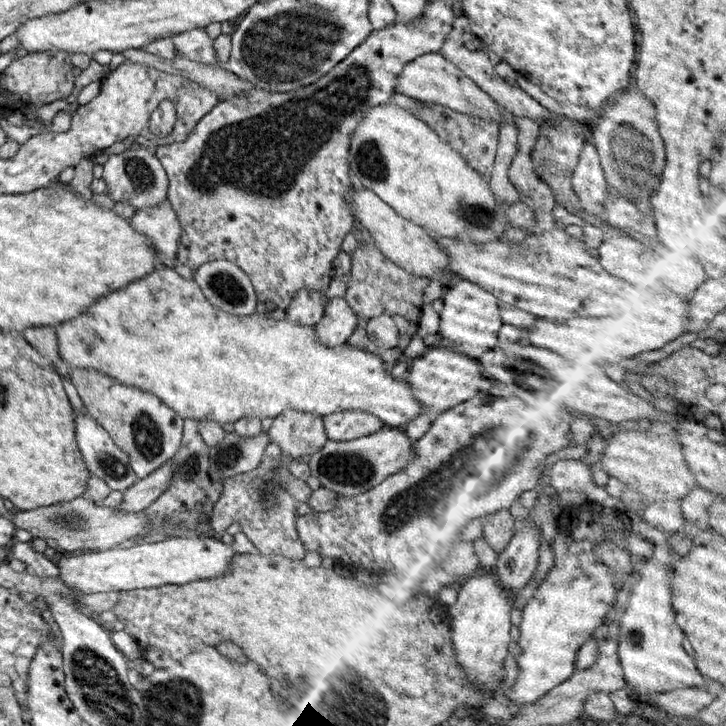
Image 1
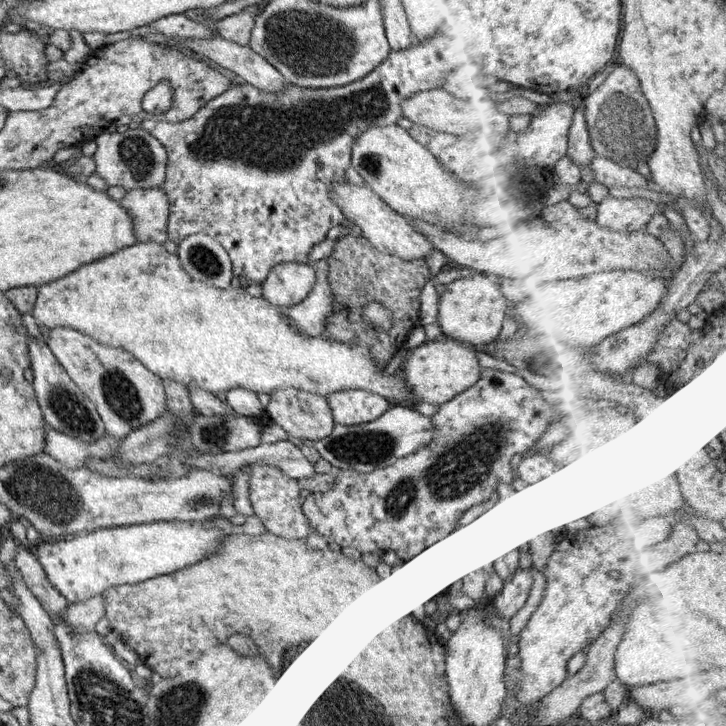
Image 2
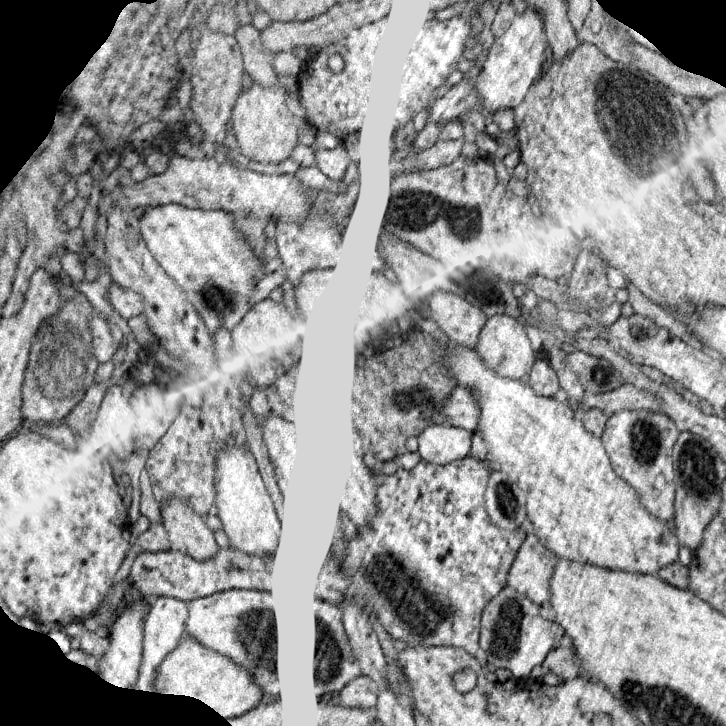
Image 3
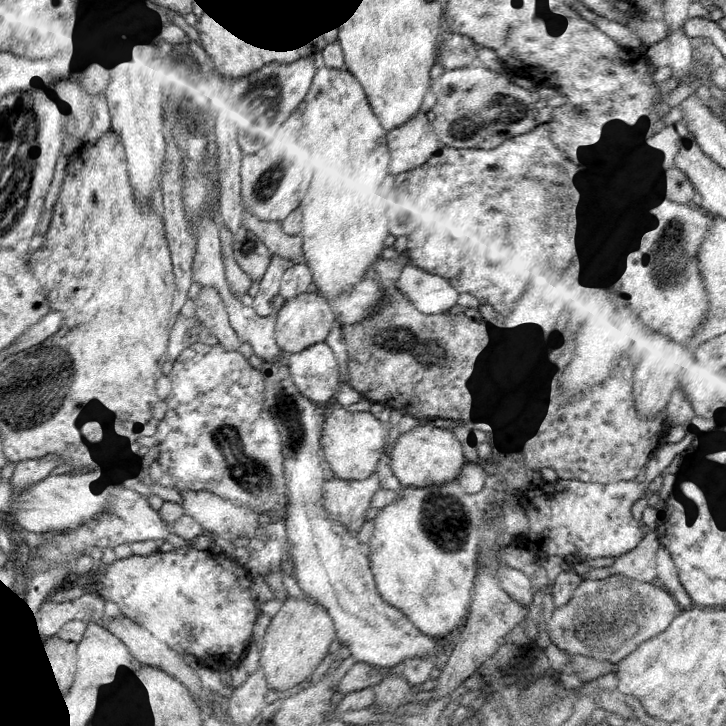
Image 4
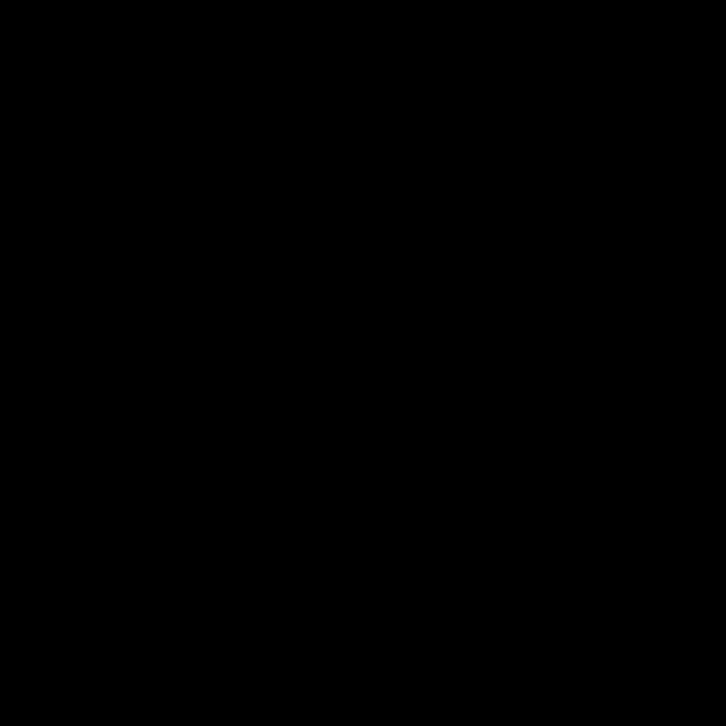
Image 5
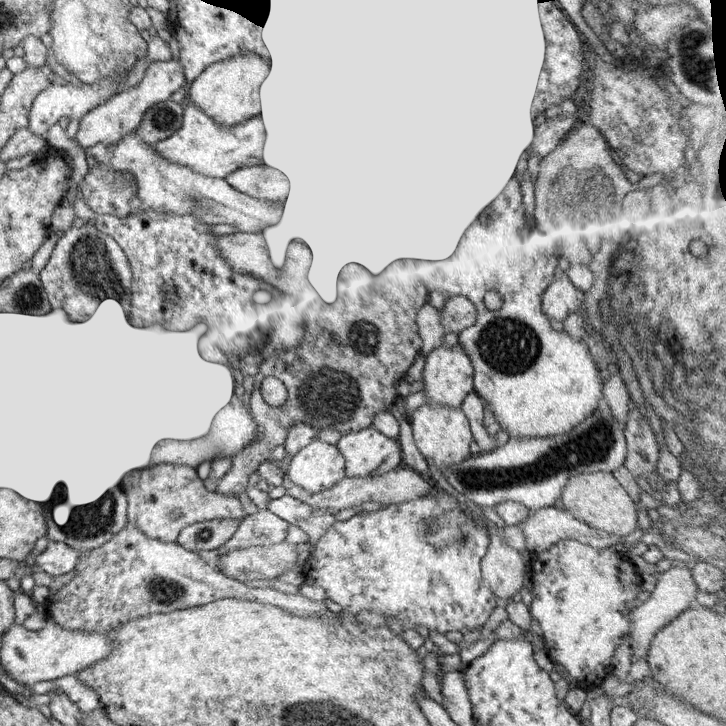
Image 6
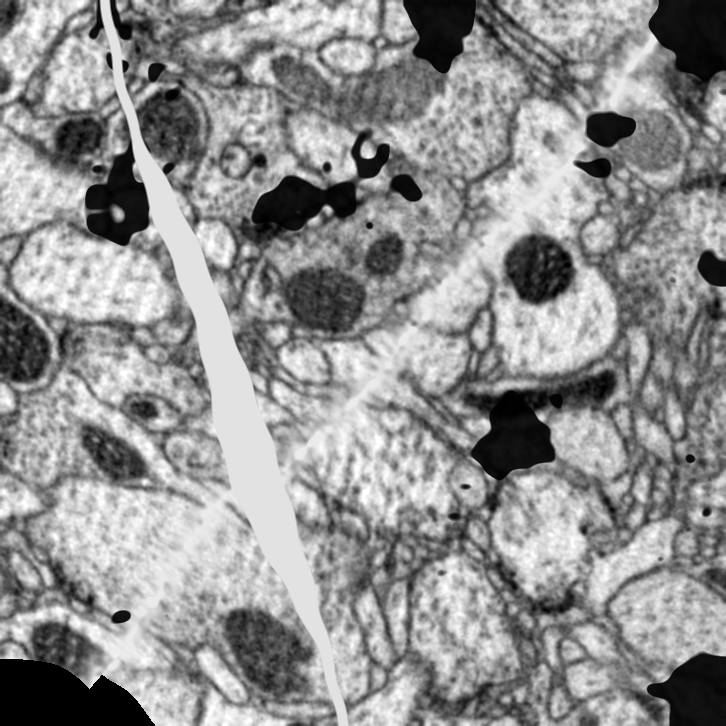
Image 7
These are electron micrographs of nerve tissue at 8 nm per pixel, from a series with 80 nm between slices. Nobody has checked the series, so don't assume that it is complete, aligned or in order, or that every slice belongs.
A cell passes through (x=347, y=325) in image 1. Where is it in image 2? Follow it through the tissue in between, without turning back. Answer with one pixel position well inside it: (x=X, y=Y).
(x=308, y=319)

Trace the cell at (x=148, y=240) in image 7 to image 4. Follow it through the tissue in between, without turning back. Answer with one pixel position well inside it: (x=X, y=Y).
(x=408, y=145)

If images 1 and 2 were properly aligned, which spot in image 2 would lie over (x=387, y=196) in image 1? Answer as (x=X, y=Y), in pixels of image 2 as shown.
(x=390, y=201)

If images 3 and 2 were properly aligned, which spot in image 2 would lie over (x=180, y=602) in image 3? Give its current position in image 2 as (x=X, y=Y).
(x=393, y=43)

